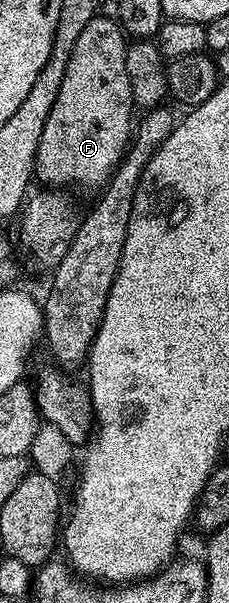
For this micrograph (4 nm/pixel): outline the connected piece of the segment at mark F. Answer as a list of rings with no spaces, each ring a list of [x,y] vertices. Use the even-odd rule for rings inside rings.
[[[93,17],[79,32],[59,96],[55,96],[55,108],[43,124],[35,174],[53,188],[64,187],[64,182],[100,187],[109,181],[131,142],[135,107],[125,59],[127,35],[116,17],[101,17]]]

